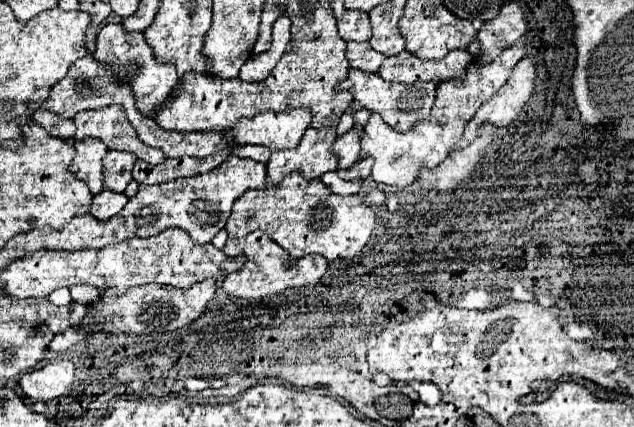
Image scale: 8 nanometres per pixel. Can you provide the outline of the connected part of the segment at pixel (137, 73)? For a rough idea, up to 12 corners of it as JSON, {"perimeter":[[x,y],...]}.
{"perimeter":[[121,23],[98,32],[94,58],[132,86],[150,116],[176,86],[142,34]]}

